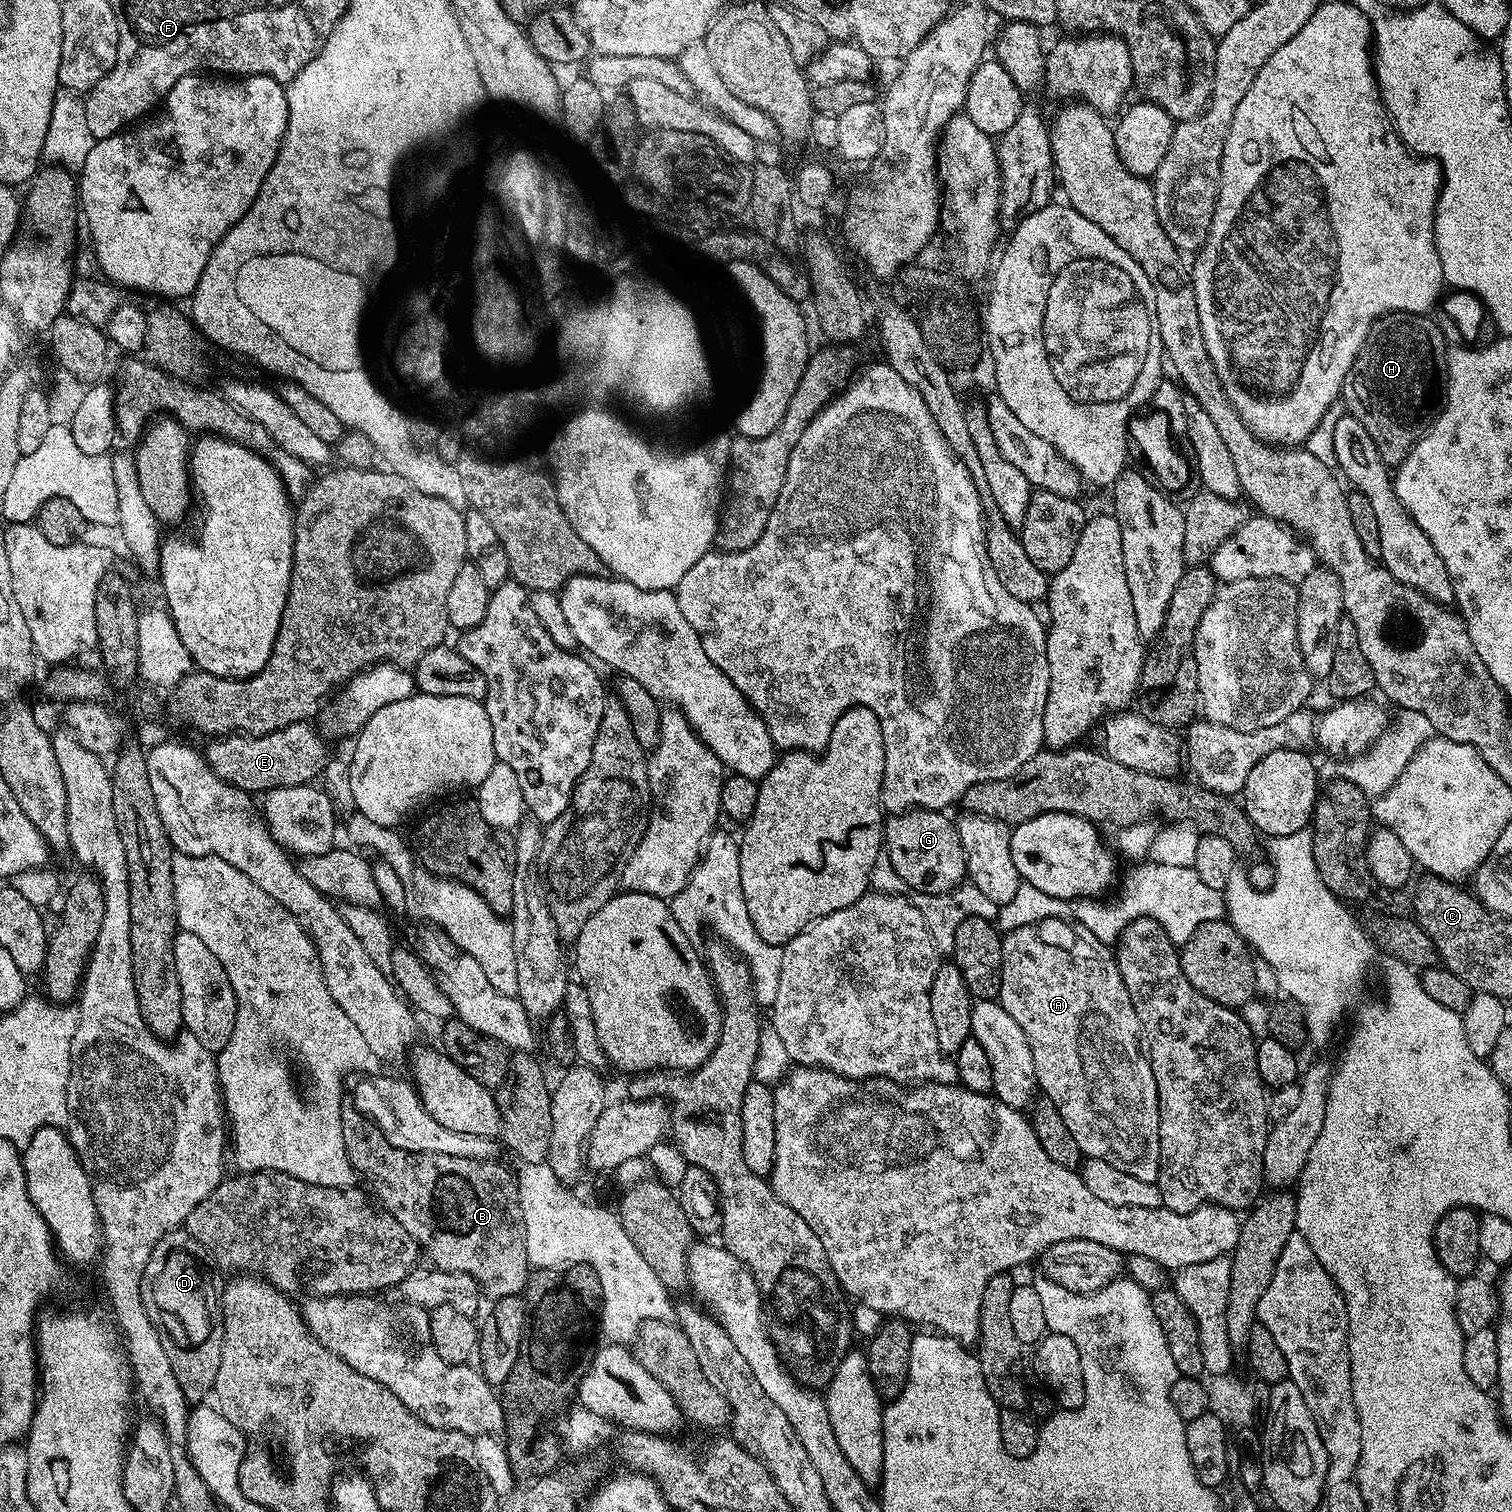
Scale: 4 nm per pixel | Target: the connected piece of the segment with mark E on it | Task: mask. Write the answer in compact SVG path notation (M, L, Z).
M311 723L291 724L282 730L274 730L270 734L261 736L222 736L212 738L207 741L208 749L203 749L202 755L207 760L208 765L222 778L227 784L233 784L246 793L267 794L273 792L275 788L282 786L298 786L299 784L312 784L313 781L323 773L324 765L330 759L328 748L324 745L324 740L312 729Z

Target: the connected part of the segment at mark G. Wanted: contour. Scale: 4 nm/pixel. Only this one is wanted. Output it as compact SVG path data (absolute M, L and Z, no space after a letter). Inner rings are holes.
M910 808L884 821L883 851L890 858L905 889L931 896L947 896L965 883L968 867L955 823L935 808Z

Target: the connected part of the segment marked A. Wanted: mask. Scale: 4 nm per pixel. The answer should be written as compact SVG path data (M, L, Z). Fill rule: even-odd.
M1046 918L1042 922L1018 926L1013 932L1005 932L1002 936L1002 986L998 1003L1004 1007L1006 1014L1010 1014L1010 1018L1014 1018L1014 1022L1018 1022L1018 1026L1022 1026L1026 1042L1030 1042L1030 1054L1034 1054L1034 1070L1039 1091L1050 1102L1054 1102L1058 1114L1062 1114L1062 1122L1066 1122L1070 1134L1074 1134L1074 1139L1078 1141L1081 1153L1089 1160L1102 1158L1102 1162L1110 1162L1110 1166L1118 1166L1118 1170L1126 1170L1126 1174L1142 1178L1142 1182L1157 1183L1160 1179L1158 1090L1152 1073L1152 1061L1149 1060L1145 1045L1142 1043L1140 1019L1134 1010L1134 1002L1130 1002L1130 994L1116 965L1113 949L1100 941L1093 932L1067 918Z

